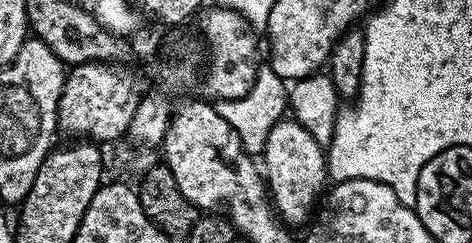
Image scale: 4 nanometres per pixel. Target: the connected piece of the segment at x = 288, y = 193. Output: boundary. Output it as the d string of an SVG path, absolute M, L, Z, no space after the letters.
M282 119L270 129L261 159L265 161L263 175L276 212L288 226L304 222L305 225L327 182L326 154L322 144L294 119Z

